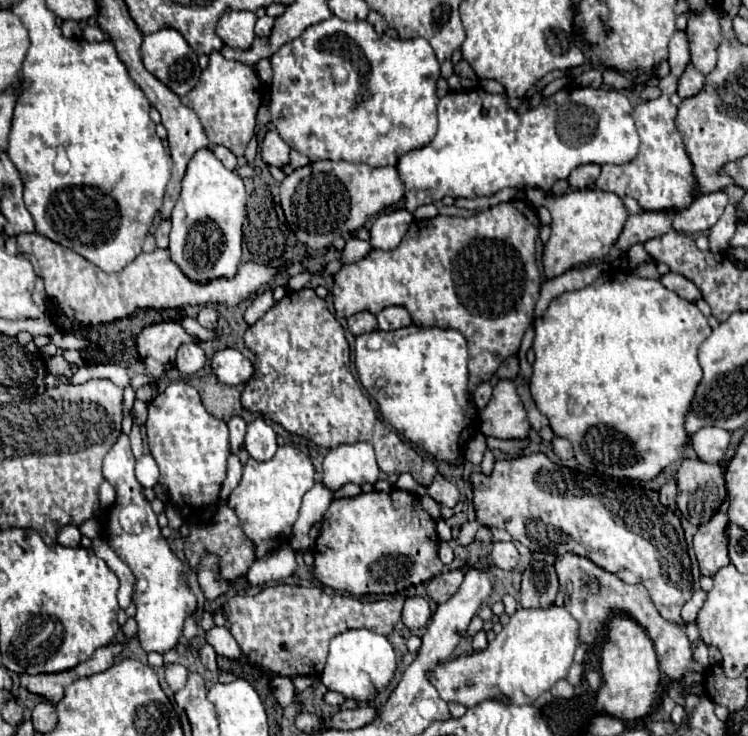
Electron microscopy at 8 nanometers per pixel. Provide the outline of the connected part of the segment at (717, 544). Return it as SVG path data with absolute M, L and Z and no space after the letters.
M728 498L720 506L720 510L710 518L708 524L702 524L694 534L694 552L700 564L700 572L704 576L714 576L720 568L730 564L728 558L728 542L726 542L726 526L728 520Z

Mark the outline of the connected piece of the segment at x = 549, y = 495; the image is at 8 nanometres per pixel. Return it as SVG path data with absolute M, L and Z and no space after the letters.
M524 454L520 458L496 460L492 476L474 474L474 506L476 526L494 526L506 530L514 540L522 542L532 552L544 554L578 554L590 558L594 564L616 574L628 584L642 584L662 618L682 626L680 610L692 598L690 558L686 552L684 530L678 516L660 504L658 492L616 484L608 478L588 476L578 470L568 470L548 460L544 454Z

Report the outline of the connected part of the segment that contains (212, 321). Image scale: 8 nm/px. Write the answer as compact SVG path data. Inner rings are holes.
M204 306L200 312L198 312L198 322L206 328L216 328L218 326L218 312L210 306Z

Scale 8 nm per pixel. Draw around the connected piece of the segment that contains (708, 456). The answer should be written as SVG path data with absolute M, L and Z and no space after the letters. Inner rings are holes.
M702 428L692 436L692 446L702 462L718 464L730 444L730 432L722 428Z

